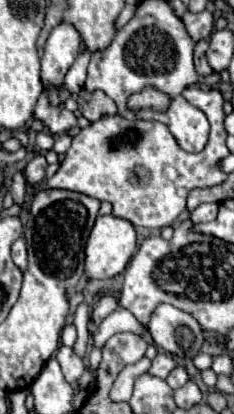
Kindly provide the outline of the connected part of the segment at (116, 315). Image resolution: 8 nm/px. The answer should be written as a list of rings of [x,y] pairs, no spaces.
[[[119,308],[119,310],[111,312],[111,314],[97,326],[97,332],[95,332],[95,336],[93,336],[95,348],[101,348],[101,346],[103,346],[113,334],[117,334],[117,332],[143,334],[143,332],[145,332],[145,326],[141,326],[129,310]]]

